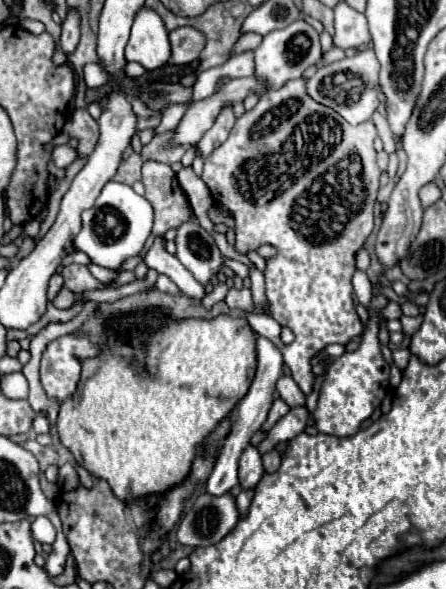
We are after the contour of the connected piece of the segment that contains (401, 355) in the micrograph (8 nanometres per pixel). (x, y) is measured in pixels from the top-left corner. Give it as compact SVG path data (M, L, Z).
M395 348L395 350L391 352L391 356L393 356L395 366L399 366L399 369L404 370L405 366L407 366L407 362L409 362L411 352L409 352L407 348Z

